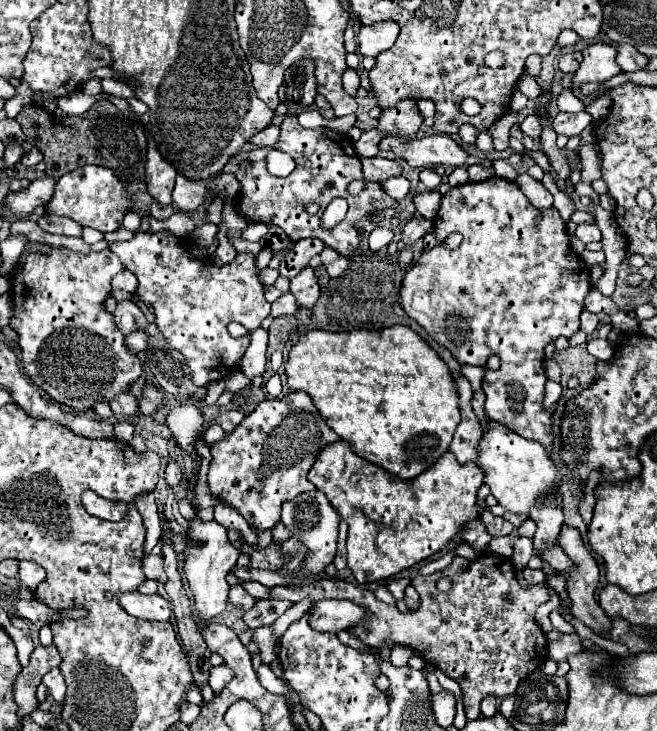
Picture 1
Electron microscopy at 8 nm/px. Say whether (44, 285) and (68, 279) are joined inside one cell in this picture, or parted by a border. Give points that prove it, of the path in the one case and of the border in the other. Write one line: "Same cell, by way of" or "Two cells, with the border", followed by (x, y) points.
Same cell, by way of (57, 287)

